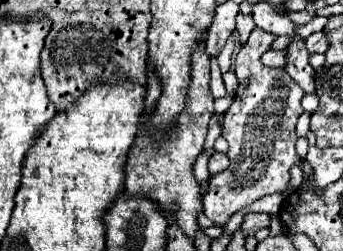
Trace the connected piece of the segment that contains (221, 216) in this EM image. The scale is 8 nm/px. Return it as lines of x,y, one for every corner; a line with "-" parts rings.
255,27
235,59
239,87
229,111
223,117
223,137
229,143
227,155
231,163
225,171
209,179
207,193
203,195
203,213
219,227
225,227
231,215
263,195
283,193
287,197
291,167
305,163
305,159
301,159
295,151
295,125
303,113
303,89
287,75
285,69
271,69
261,63
261,55
269,49
273,39
273,35

